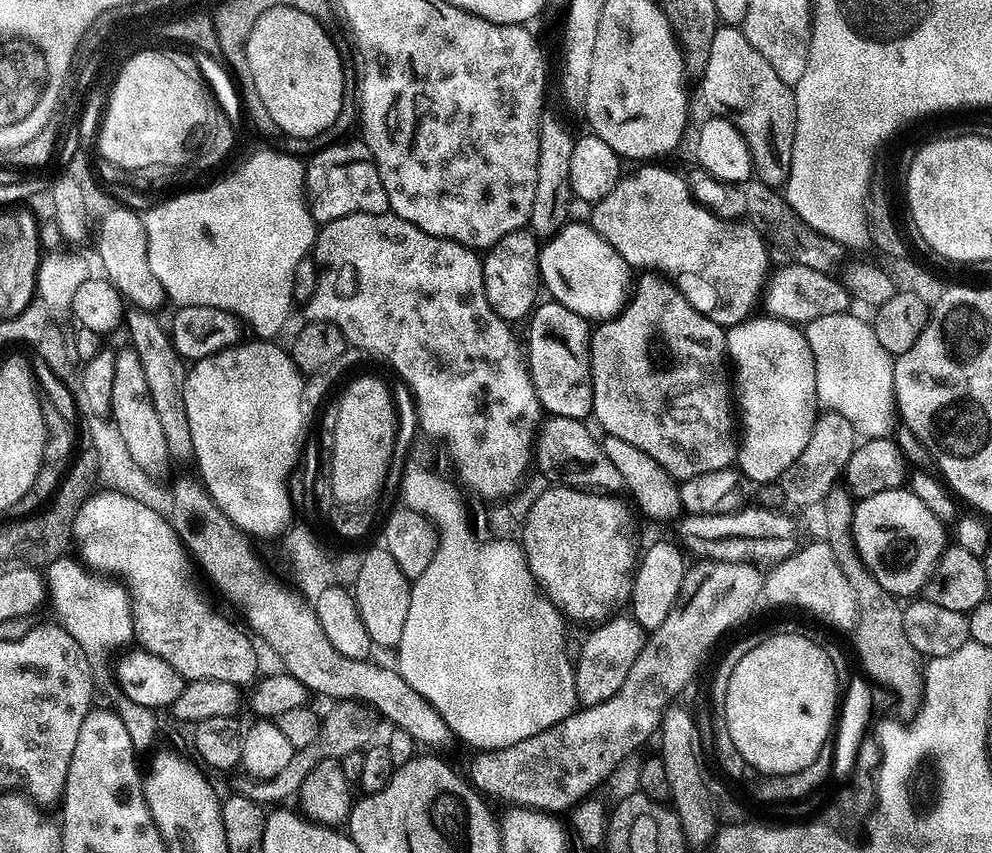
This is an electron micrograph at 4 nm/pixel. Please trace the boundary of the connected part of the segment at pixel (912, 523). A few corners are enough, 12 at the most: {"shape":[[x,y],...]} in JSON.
{"shape":[[908,486],[859,497],[854,546],[878,586],[923,593],[950,540]]}

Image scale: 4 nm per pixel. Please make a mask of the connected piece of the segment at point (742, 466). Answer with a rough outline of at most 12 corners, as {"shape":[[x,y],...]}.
{"shape":[[767,314],[726,335],[738,471],[779,481],[818,415],[812,351]]}

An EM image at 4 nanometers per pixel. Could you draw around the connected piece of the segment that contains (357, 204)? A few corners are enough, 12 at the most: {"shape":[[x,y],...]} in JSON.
{"shape":[[331,144],[307,161],[317,225],[389,211],[367,144]]}

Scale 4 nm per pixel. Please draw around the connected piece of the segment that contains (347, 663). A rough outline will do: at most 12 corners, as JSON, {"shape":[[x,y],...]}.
{"shape":[[199,479],[171,481],[181,544],[287,675],[371,706],[410,739],[453,743],[391,667],[346,658],[313,605],[271,580]]}

